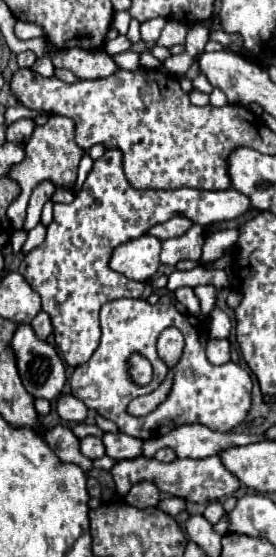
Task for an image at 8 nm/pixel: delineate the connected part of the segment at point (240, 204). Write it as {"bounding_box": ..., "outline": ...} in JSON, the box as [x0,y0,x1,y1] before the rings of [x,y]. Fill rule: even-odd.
{"bounding_box":[18,150,250,368],"outline":[[[106,150],[102,158],[94,162],[94,168],[90,170],[80,194],[74,198],[72,204],[54,204],[54,220],[48,226],[46,240],[34,248],[28,256],[24,256],[18,274],[32,286],[32,290],[38,292],[42,300],[42,310],[50,316],[52,328],[54,328],[54,342],[58,352],[62,354],[66,366],[76,368],[78,364],[84,364],[90,360],[94,350],[100,344],[100,324],[98,324],[98,312],[100,306],[118,300],[118,298],[140,298],[144,292],[142,282],[128,280],[126,276],[110,270],[108,260],[110,252],[132,240],[140,238],[146,228],[154,224],[162,224],[174,216],[182,216],[192,220],[194,224],[200,226],[210,226],[216,222],[228,222],[244,212],[250,210],[250,198],[244,196],[242,192],[228,188],[228,190],[218,190],[218,192],[206,192],[206,190],[194,190],[194,188],[180,188],[180,190],[136,190],[130,188],[126,182],[126,176],[122,172],[122,154],[118,150]]]}

